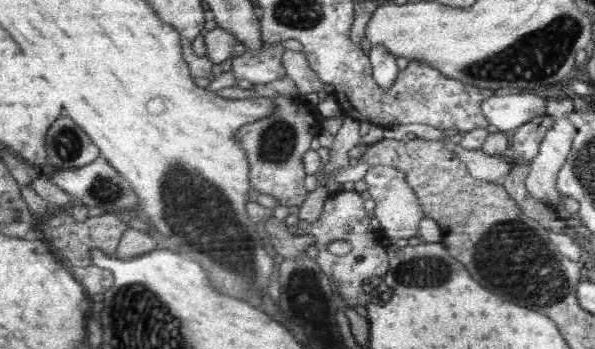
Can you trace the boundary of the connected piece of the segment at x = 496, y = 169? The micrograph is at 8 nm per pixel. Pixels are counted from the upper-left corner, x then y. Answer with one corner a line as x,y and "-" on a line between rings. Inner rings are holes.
444,134
442,143
450,147
450,151
465,161
469,171
476,180
500,183
509,172
509,156
494,156
481,149
466,149
458,138
448,137

